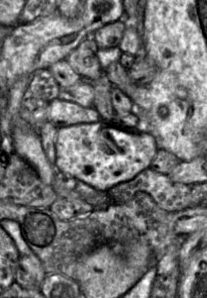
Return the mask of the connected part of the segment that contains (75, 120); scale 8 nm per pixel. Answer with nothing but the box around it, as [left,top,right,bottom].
[48,97,100,128]

